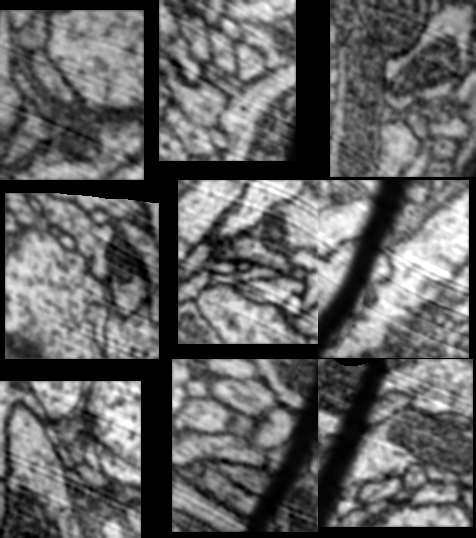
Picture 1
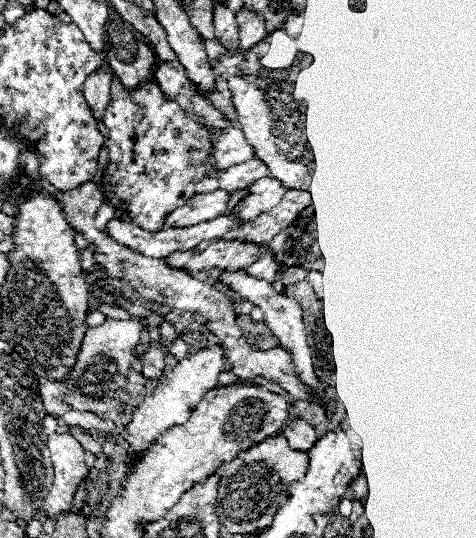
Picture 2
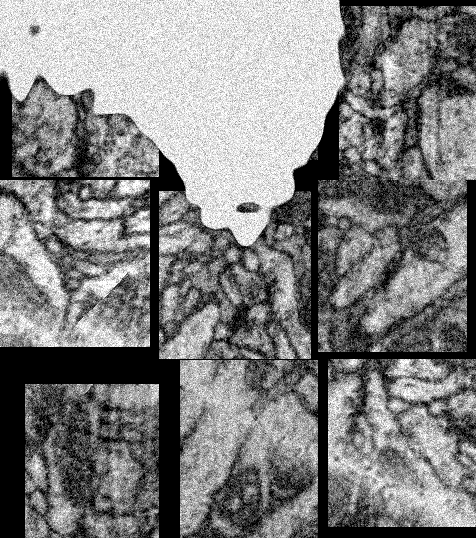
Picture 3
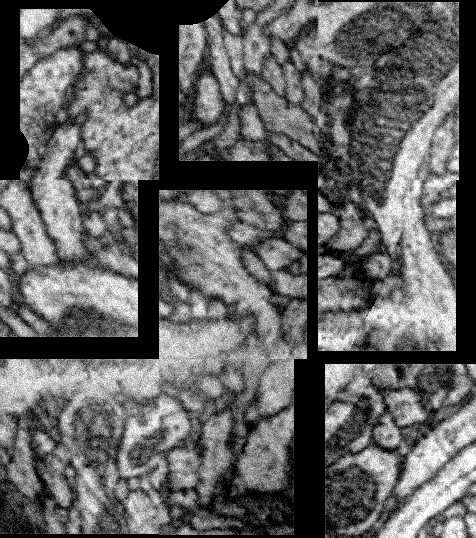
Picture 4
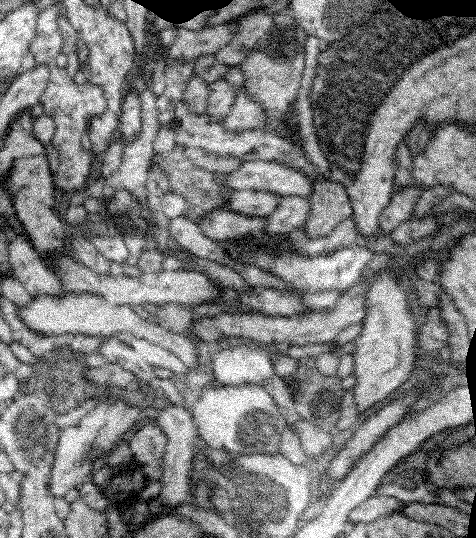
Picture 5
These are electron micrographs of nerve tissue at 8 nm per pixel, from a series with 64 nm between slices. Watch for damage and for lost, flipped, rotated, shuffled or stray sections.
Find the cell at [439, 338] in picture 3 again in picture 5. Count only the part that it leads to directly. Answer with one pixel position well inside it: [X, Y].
[458, 465]

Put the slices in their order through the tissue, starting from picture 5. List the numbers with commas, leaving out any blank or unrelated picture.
5, 4, 1, 2, 3

